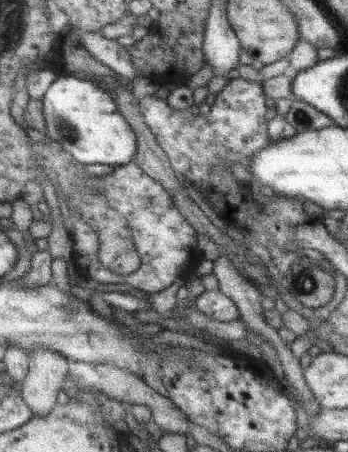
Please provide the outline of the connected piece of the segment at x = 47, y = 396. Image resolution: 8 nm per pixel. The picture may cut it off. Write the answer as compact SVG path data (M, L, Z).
M48 349L28 352L28 370L18 389L33 416L45 417L56 404L68 368L69 361L59 353Z

